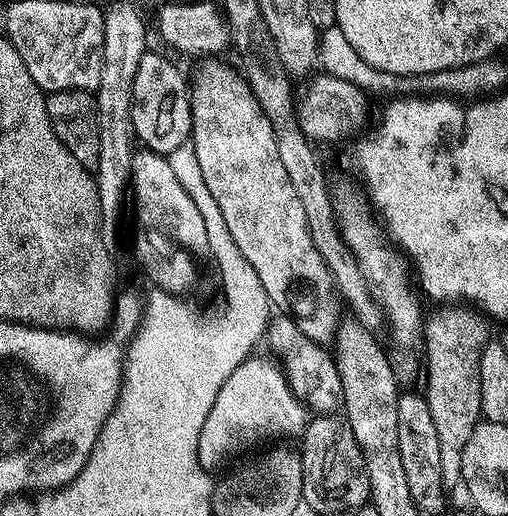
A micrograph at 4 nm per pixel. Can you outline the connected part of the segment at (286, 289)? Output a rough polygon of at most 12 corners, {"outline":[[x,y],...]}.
{"outline":[[244,78],[191,92],[205,185],[276,312],[336,342],[345,317]]}

